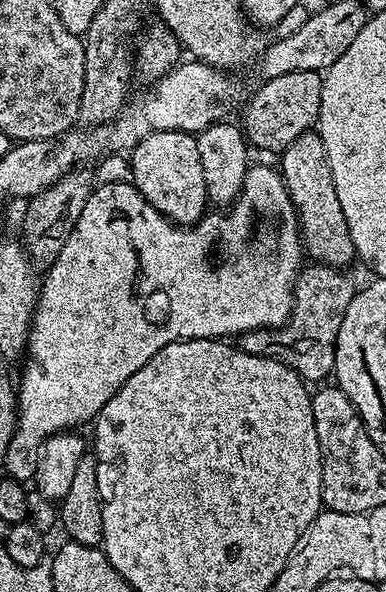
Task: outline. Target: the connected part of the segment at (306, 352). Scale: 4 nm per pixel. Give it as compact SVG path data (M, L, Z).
M319 262L311 266L305 267L296 278L292 315L288 321L281 328L259 328L244 333L239 337L238 347L252 356L270 356L289 364L305 382L324 382L333 375L336 367L338 330L342 327L342 318L346 318L346 306L350 306L358 284L339 267Z

